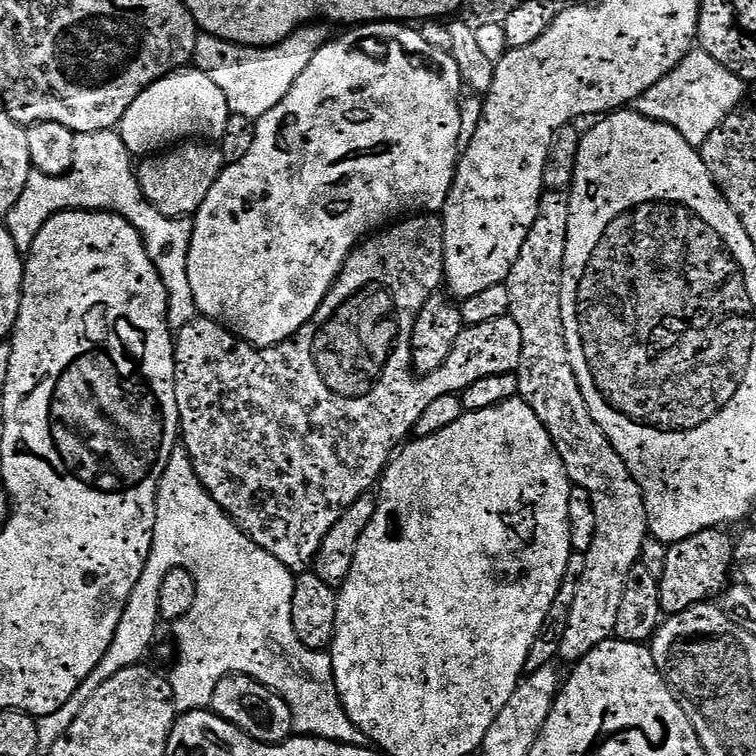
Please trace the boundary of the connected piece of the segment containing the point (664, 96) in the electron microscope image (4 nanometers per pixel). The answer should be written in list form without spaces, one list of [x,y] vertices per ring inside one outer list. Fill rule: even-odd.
[[[694,48],[666,76],[636,100],[634,110],[678,130],[690,147],[699,149],[718,128],[726,116],[734,112],[746,94],[747,85],[740,76],[724,68],[716,59],[710,58],[701,48]]]

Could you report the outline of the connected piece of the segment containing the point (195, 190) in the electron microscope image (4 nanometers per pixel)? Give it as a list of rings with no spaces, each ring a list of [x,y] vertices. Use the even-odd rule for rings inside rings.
[[[188,142],[177,147],[180,148],[177,152],[165,151],[163,154],[152,154],[139,161],[140,195],[163,216],[191,217],[202,206],[206,194],[210,194],[214,182],[225,167],[224,154],[219,147],[211,148],[208,144],[192,143],[196,142]],[[164,154],[165,156],[160,156]]]

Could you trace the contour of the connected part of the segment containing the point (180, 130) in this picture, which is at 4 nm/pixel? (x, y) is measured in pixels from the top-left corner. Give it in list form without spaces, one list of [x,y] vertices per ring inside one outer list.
[[[177,70],[155,80],[149,88],[142,90],[142,94],[138,94],[138,98],[134,98],[134,102],[126,110],[118,125],[118,135],[133,157],[147,157],[168,146],[163,144],[168,144],[171,140],[184,142],[195,137],[192,135],[200,128],[200,115],[204,108],[225,103],[224,95],[216,89],[214,82],[210,82],[208,76],[198,70],[188,71]]]

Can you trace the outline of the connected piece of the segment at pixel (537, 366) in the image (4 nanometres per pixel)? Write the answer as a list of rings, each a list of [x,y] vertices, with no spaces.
[[[545,191],[540,197],[538,218],[534,218],[534,226],[530,226],[526,242],[522,242],[522,250],[510,270],[506,287],[510,305],[511,319],[515,320],[520,331],[520,340],[524,349],[520,351],[520,366],[518,369],[518,396],[525,400],[534,410],[534,414],[548,431],[560,461],[564,464],[564,473],[573,485],[576,484],[581,493],[587,494],[592,501],[592,510],[596,515],[596,533],[592,544],[588,547],[584,564],[584,573],[579,573],[576,581],[574,602],[570,606],[568,624],[564,633],[558,637],[558,656],[575,666],[580,660],[590,654],[598,645],[613,639],[618,622],[618,606],[622,602],[624,588],[630,582],[628,571],[636,564],[640,551],[644,548],[644,539],[648,540],[647,508],[645,498],[640,494],[635,496],[616,496],[616,491],[629,479],[629,473],[623,466],[618,466],[617,457],[604,436],[594,434],[588,436],[590,421],[587,408],[579,392],[579,386],[572,373],[570,358],[564,341],[564,327],[560,317],[560,273],[564,266],[564,247],[568,233],[568,198],[563,191]]]

